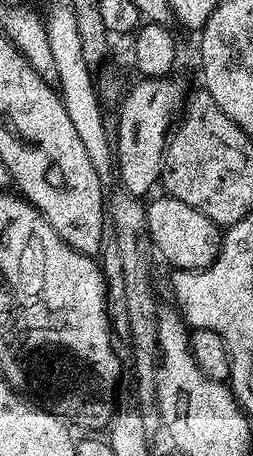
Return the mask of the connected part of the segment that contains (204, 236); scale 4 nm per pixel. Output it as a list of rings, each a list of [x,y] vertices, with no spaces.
[[[160,195],[156,201],[148,200],[147,226],[154,252],[163,256],[176,270],[207,269],[215,262],[221,244],[221,229],[213,219],[201,215],[181,199]]]

